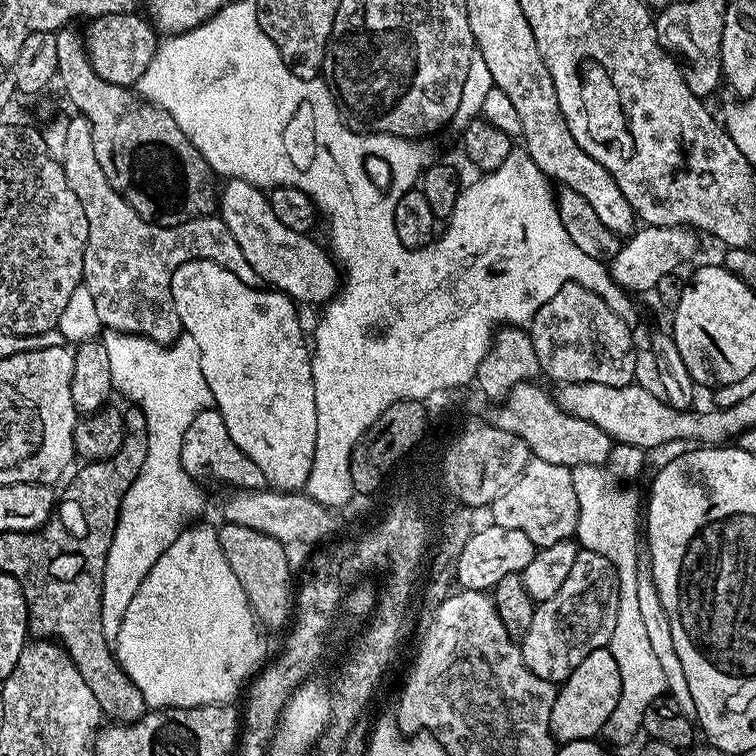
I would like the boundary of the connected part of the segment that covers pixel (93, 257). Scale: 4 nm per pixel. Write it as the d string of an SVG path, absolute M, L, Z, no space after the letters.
M107 187L95 189L100 200L82 199L82 210L86 210L86 222L92 220L92 244L84 247L83 287L94 298L94 306L100 304L100 312L120 324L117 331L129 334L148 334L151 328L160 324L160 312L156 309L156 300L167 301L172 287L172 275L178 266L193 263L194 257L188 248L190 241L181 236L181 224L172 228L163 228L161 224L146 222L142 216L125 202L122 197L113 194Z

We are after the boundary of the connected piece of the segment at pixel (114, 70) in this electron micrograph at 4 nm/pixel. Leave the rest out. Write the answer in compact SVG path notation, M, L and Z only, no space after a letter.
M136 12L98 16L89 19L87 24L88 29L83 29L82 39L84 51L88 54L88 61L94 74L98 74L98 78L111 84L132 88L154 58L158 47L156 30L145 20L143 15Z

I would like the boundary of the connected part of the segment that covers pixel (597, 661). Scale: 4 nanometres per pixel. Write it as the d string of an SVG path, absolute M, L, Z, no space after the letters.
M608 648L594 650L582 658L580 665L559 685L550 714L549 730L552 735L556 738L599 737L604 723L618 706L621 690L622 674L612 651Z

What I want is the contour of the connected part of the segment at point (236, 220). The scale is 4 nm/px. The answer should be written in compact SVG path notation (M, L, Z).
M231 178L225 179L223 184L224 189L218 192L218 215L224 220L230 234L234 234L234 242L238 242L242 254L246 254L246 262L250 262L257 277L268 283L265 285L283 292L301 305L327 305L333 299L337 287L338 268L333 257L323 247L320 249L308 234L282 226L282 222L274 218L267 195L256 185Z

